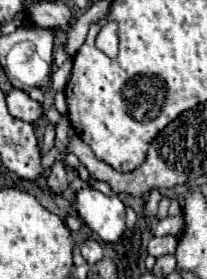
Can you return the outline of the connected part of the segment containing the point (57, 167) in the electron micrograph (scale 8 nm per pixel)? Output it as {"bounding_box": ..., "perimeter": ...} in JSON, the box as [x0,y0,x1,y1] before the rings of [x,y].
{"bounding_box":[47,159,67,193],"perimeter":[[[55,159],[49,175],[47,175],[47,183],[55,193],[61,193],[67,187],[67,171],[65,171],[65,163],[61,159]]]}

